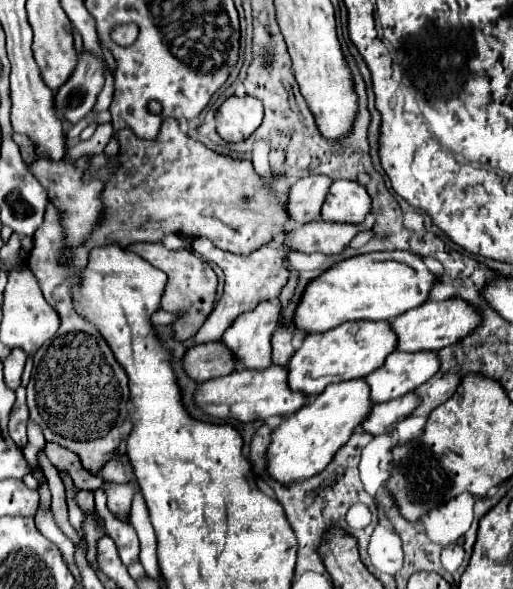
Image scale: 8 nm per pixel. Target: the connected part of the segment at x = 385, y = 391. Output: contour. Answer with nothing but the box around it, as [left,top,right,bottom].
[365,351,441,403]

